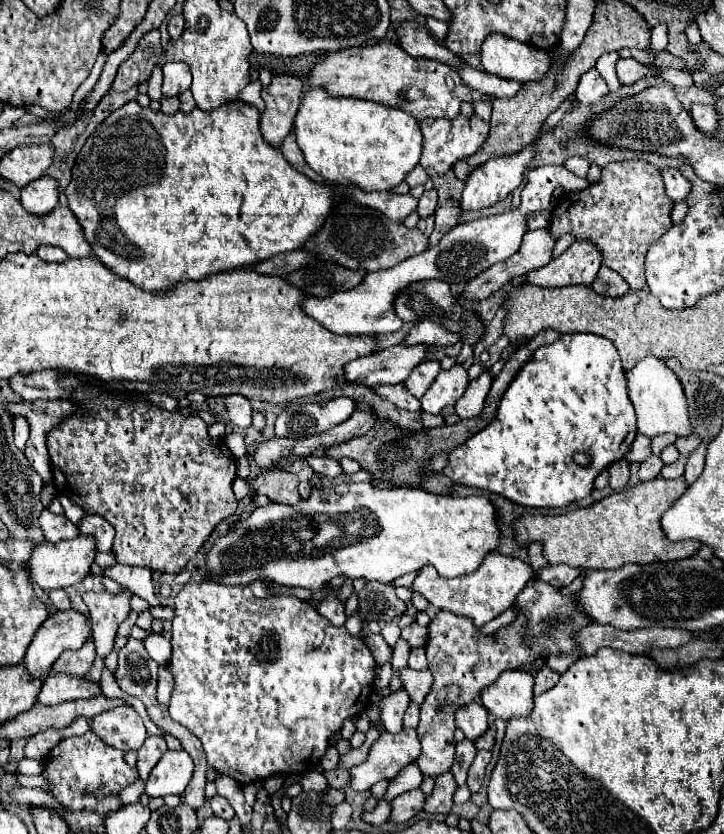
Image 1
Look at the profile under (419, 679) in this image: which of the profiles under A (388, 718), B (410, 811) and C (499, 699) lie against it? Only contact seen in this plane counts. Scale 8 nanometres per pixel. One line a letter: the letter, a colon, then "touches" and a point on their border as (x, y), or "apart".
A: touches (407, 693)
B: apart
C: apart

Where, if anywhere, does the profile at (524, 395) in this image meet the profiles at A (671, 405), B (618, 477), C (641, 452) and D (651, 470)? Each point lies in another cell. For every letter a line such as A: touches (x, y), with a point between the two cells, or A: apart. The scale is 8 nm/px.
A: touches (631, 403)
B: touches (615, 461)
C: touches (630, 445)
D: apart

